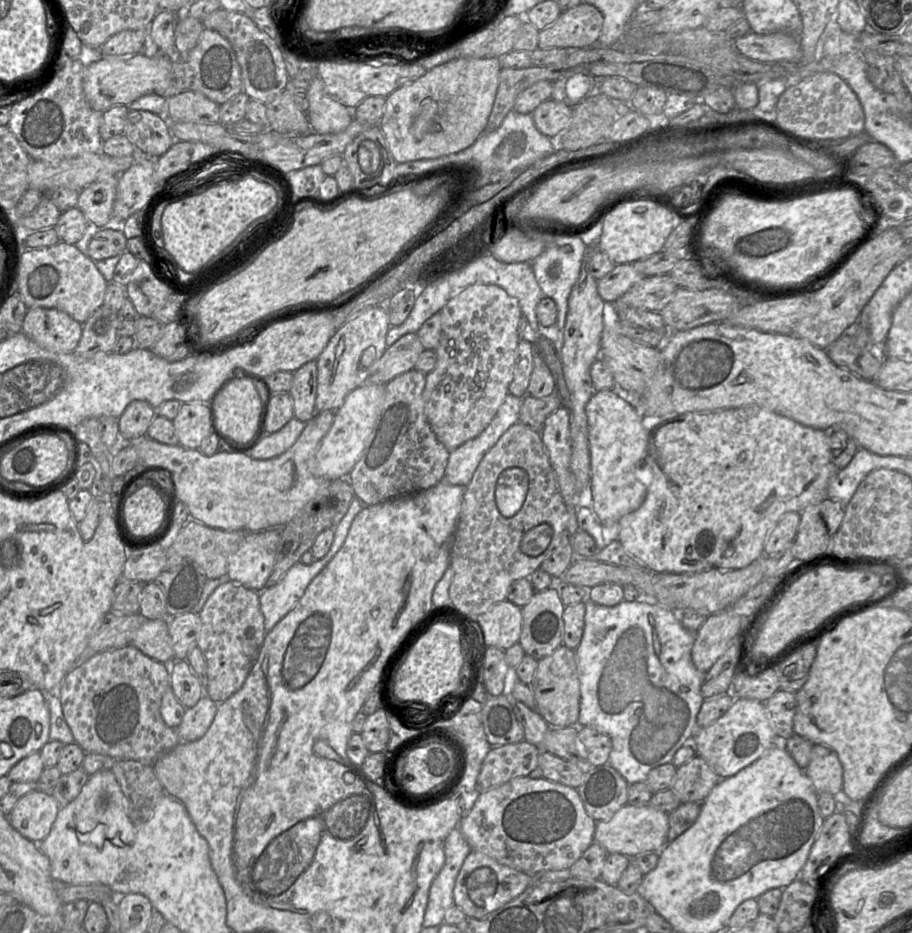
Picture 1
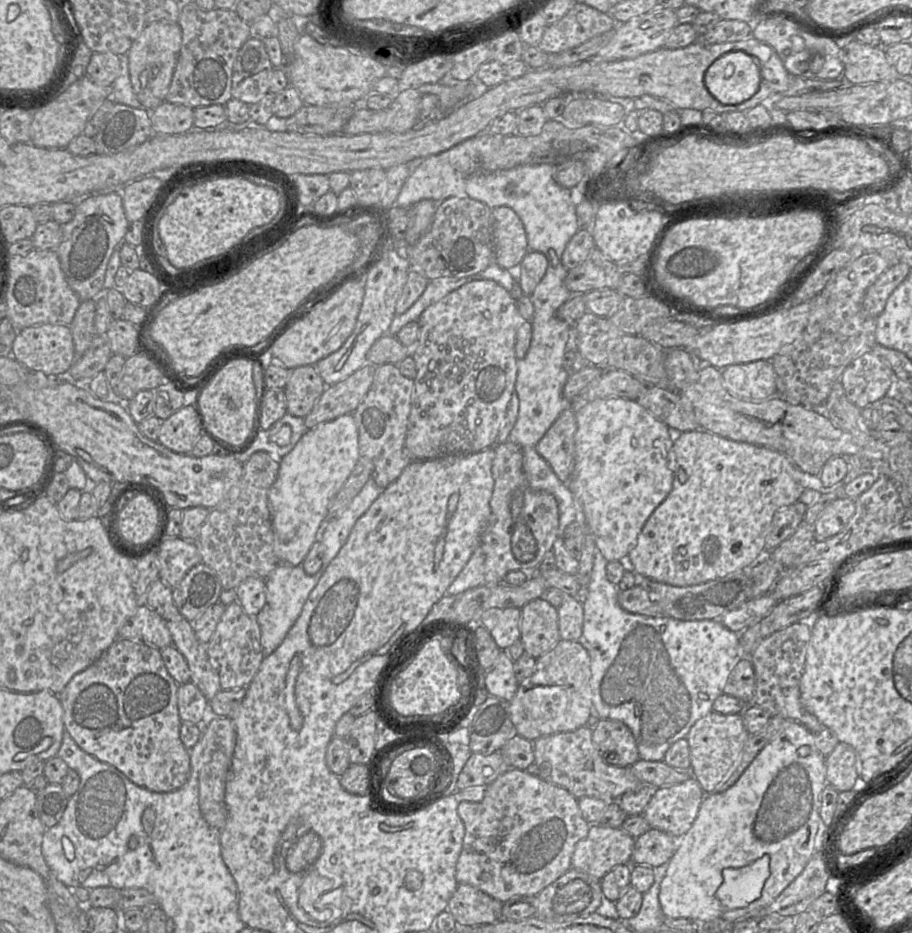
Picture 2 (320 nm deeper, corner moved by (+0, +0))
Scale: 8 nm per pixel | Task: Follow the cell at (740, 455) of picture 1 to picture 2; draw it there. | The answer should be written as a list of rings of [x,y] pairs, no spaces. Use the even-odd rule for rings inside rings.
[[[703,429],[682,432],[673,442],[673,451],[675,454],[675,472],[672,490],[666,499],[654,510],[643,526],[637,537],[635,546],[628,554],[627,566],[641,577],[672,586],[685,587],[723,578],[731,573],[748,569],[749,565],[758,556],[763,553],[769,553],[765,552],[765,542],[770,532],[775,513],[799,501],[800,495],[805,490],[805,488],[793,478],[793,469],[795,466],[784,455],[775,450],[750,443],[734,441]]]

